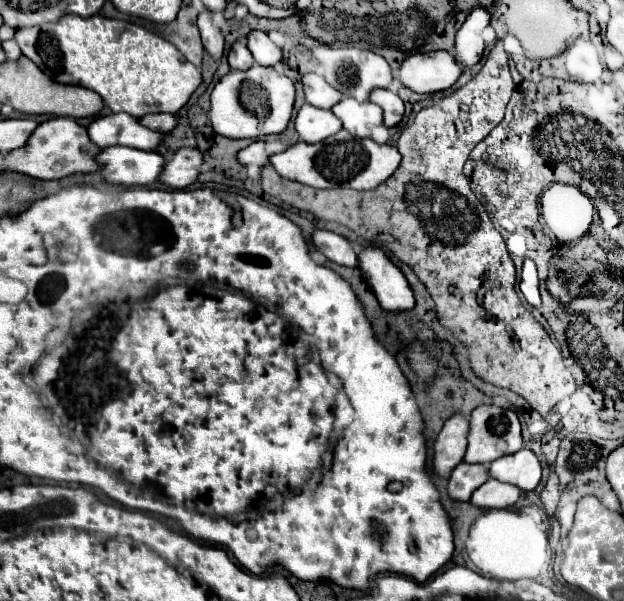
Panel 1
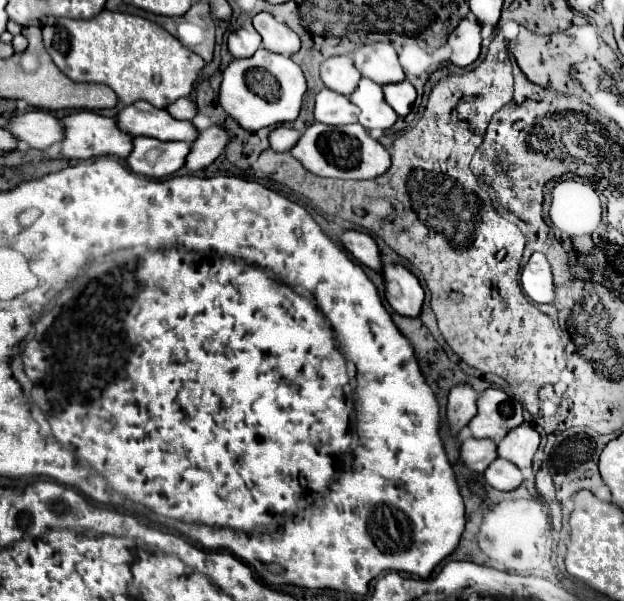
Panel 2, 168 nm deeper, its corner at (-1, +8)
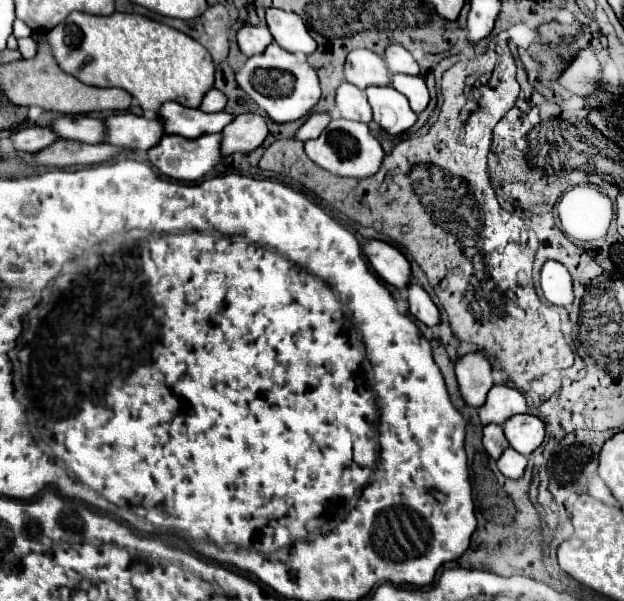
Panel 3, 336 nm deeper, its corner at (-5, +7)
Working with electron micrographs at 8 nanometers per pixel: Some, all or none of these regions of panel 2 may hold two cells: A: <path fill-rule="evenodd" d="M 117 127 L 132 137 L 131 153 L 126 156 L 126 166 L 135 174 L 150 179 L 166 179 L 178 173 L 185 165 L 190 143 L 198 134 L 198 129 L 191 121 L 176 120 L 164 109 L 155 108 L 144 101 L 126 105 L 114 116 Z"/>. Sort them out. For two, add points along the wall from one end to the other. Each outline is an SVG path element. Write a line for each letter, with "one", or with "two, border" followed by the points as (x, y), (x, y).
A: two, border (132, 137), (146, 135), (162, 140), (182, 140), (189, 143)

